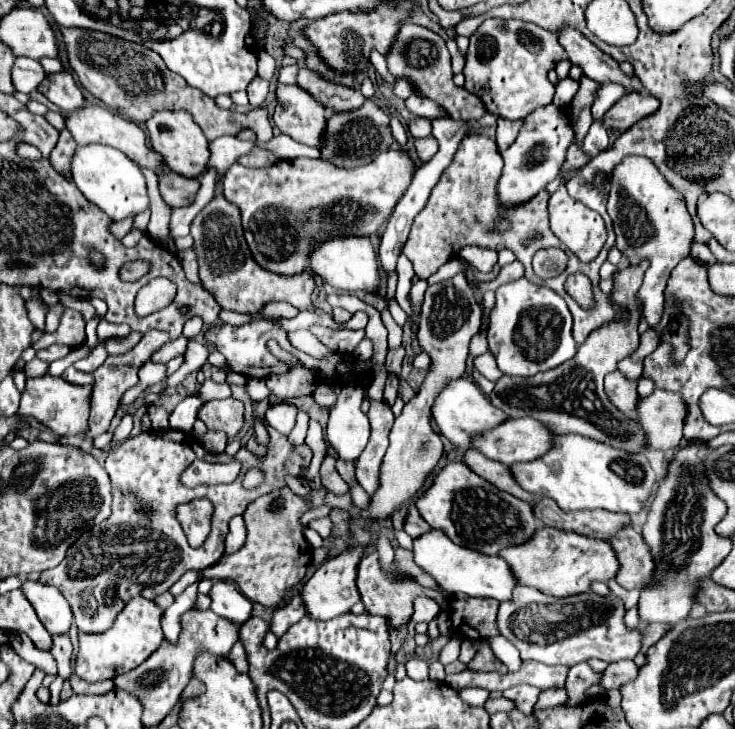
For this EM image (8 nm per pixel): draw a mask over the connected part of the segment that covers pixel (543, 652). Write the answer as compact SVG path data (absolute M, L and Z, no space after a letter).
M516 586L514 598L500 604L496 624L500 634L520 650L522 660L574 666L578 662L586 662L588 658L616 662L638 654L642 626L640 630L628 630L624 626L624 614L626 608L616 596L574 594L556 598L530 586Z

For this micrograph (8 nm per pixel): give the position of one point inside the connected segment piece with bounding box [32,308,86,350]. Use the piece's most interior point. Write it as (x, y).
(71, 330)

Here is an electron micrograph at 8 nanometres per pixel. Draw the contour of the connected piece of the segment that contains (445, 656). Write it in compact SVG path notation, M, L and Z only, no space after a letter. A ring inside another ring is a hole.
M450 640L444 648L442 648L442 652L440 652L440 662L442 664L450 664L450 662L454 662L456 658L458 658L458 652L460 652L460 640Z

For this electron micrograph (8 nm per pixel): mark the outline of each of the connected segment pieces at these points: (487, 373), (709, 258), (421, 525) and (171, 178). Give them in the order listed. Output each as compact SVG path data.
M490 352L476 356L476 358L474 358L474 368L476 368L484 378L488 378L488 380L492 380L492 382L496 382L496 380L502 376L502 372L498 370L496 360L494 360L494 356L490 356Z
M694 244L694 246L692 246L692 258L698 260L698 262L702 262L702 264L706 264L706 266L718 262L718 260L714 258L714 254L710 252L710 248L706 248L706 244Z
M410 506L408 516L406 516L404 530L406 530L406 534L408 534L408 536L412 536L412 538L420 538L422 534L430 532L432 528L430 528L430 524L428 524L426 520L422 520L422 516L420 516L420 514L418 514L418 510L416 510L416 506Z
M178 174L160 176L160 194L168 206L188 206L194 202L200 188L198 178L184 178Z

